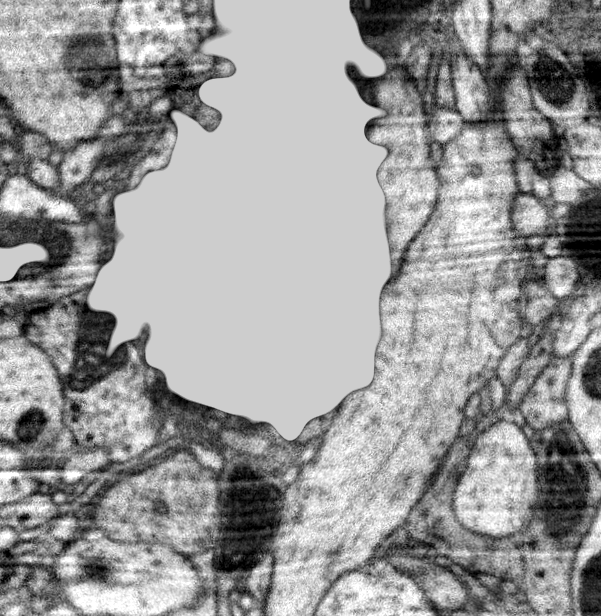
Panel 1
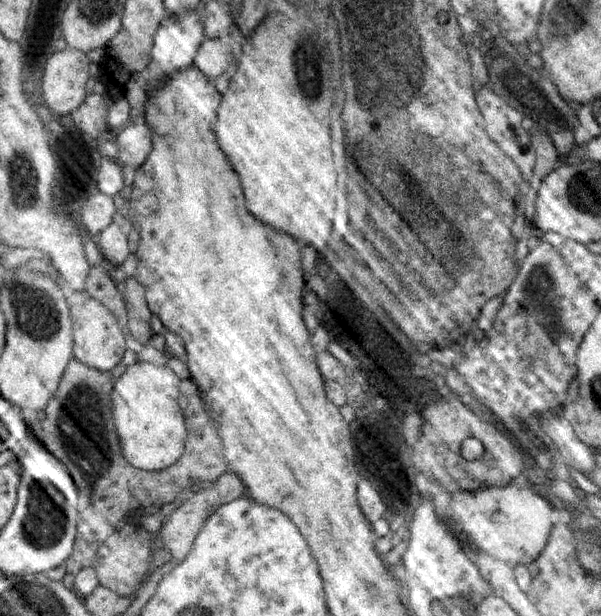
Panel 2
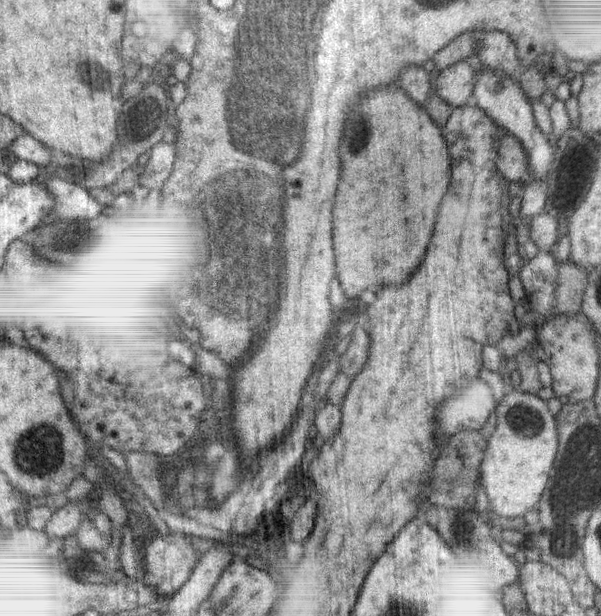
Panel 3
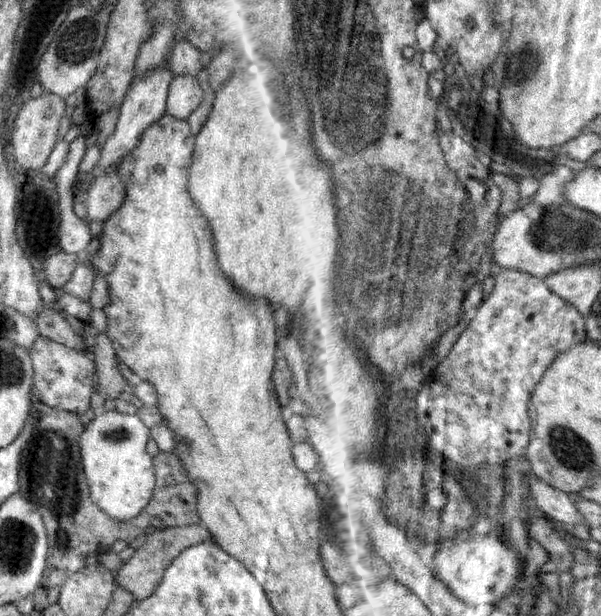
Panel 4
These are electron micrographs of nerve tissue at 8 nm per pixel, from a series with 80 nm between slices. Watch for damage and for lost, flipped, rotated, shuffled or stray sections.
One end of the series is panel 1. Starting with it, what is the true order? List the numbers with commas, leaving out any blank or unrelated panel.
1, 2, 4, 3

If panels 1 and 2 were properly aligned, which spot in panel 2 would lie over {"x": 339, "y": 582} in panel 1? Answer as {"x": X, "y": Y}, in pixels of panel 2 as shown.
{"x": 279, "y": 521}

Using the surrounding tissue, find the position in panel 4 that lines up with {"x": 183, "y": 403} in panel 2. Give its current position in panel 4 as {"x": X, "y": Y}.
{"x": 150, "y": 455}

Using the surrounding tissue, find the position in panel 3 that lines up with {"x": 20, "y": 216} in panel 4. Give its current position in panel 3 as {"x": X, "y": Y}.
{"x": 593, "y": 173}

